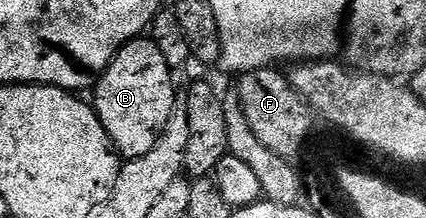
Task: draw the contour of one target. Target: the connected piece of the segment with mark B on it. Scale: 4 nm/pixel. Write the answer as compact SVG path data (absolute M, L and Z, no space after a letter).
M139 37L124 44L114 55L105 71L93 84L92 106L100 125L108 133L115 152L123 160L144 157L162 136L168 117L176 109L172 68L164 61L160 49L149 37Z

